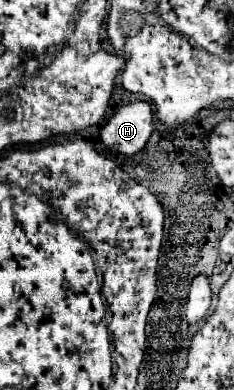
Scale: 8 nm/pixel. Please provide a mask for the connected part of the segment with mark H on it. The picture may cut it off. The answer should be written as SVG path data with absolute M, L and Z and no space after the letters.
M132 101L120 107L102 127L102 143L122 155L134 155L144 149L152 135L152 109L146 101Z

